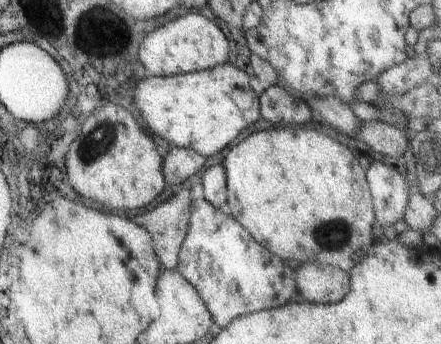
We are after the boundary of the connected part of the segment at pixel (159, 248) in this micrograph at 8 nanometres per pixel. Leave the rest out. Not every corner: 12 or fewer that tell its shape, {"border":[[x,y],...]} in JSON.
{"border":[[190,189],[132,217],[162,270],[177,264]]}

